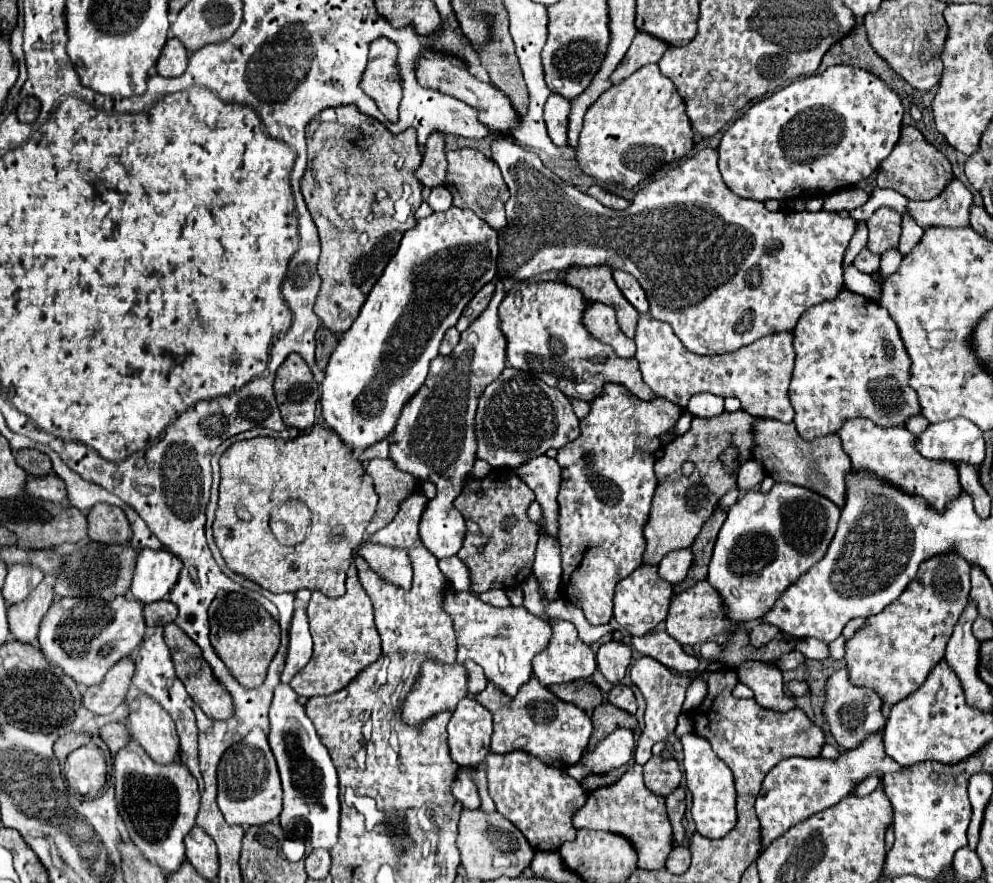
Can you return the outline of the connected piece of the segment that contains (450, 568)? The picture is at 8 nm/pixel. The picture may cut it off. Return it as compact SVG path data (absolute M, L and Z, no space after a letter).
M455 555L455 557L447 557L443 561L439 561L439 569L443 571L443 575L447 577L447 581L453 585L455 591L471 591L471 573L467 569L467 565Z

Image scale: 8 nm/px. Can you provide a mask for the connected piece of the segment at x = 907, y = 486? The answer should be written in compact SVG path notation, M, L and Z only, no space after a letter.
M849 419L839 429L839 437L843 441L843 451L849 455L857 471L865 469L885 483L891 483L899 491L925 499L937 513L945 511L947 503L961 497L963 487L959 483L957 467L951 461L935 461L919 455L915 447L915 435L911 435L905 427L879 427L869 419Z

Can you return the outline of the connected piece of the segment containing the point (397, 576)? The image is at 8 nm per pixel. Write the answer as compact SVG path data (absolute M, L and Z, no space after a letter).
M365 543L361 547L359 555L365 557L367 563L371 563L371 567L389 583L395 583L403 589L407 589L411 585L413 571L411 571L409 557L403 549L391 549L391 547Z

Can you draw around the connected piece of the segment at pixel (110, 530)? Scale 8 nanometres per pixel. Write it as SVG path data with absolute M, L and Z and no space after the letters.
M97 503L89 515L89 537L99 543L129 543L131 541L131 525L123 513L123 509Z

